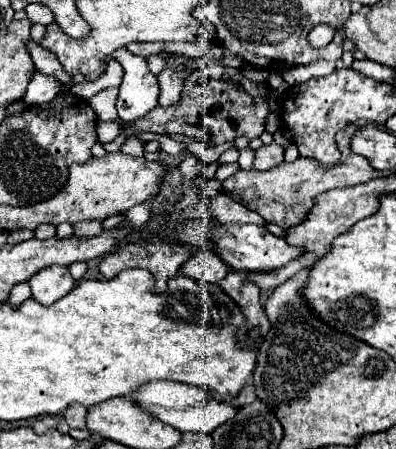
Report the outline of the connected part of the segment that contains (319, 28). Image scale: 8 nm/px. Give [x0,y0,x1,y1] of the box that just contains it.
[309,24,335,48]

